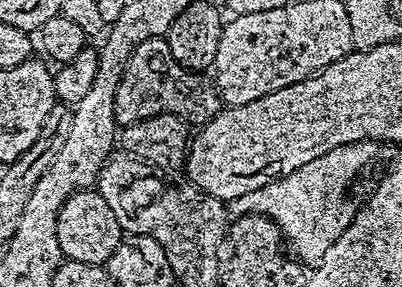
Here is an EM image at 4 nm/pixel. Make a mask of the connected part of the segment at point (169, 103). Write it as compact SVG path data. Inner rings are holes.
M167 37L140 42L116 86L114 112L117 123L125 128L146 123L160 114L176 114L180 119L189 120L202 113L208 106L208 94L196 74L199 73L195 69L184 66L172 54Z

